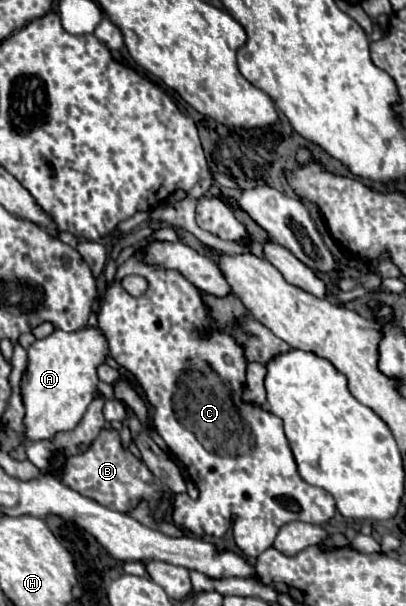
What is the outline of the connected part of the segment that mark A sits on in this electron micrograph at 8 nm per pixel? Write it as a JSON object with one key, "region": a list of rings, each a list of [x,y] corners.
{"region":[[[99,328],[79,332],[55,330],[45,340],[35,340],[29,348],[29,364],[21,376],[21,396],[25,404],[23,440],[41,442],[53,440],[59,432],[69,432],[83,418],[89,402],[97,396],[97,366],[109,352],[107,340]]]}

